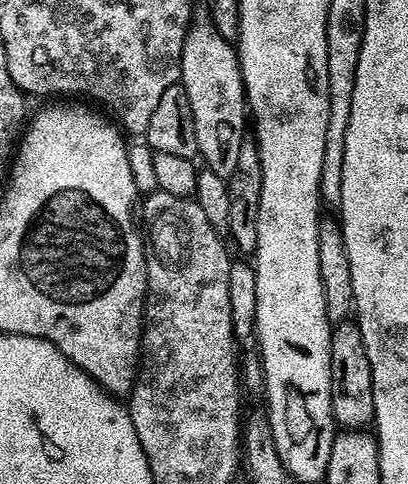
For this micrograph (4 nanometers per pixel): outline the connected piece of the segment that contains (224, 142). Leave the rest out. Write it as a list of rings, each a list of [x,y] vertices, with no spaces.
[[[196,18],[187,30],[185,45],[181,49],[179,78],[185,93],[189,93],[189,109],[193,109],[198,158],[207,162],[204,163],[206,170],[228,180],[237,168],[237,157],[249,131],[249,112],[236,44],[221,37],[210,18]]]

